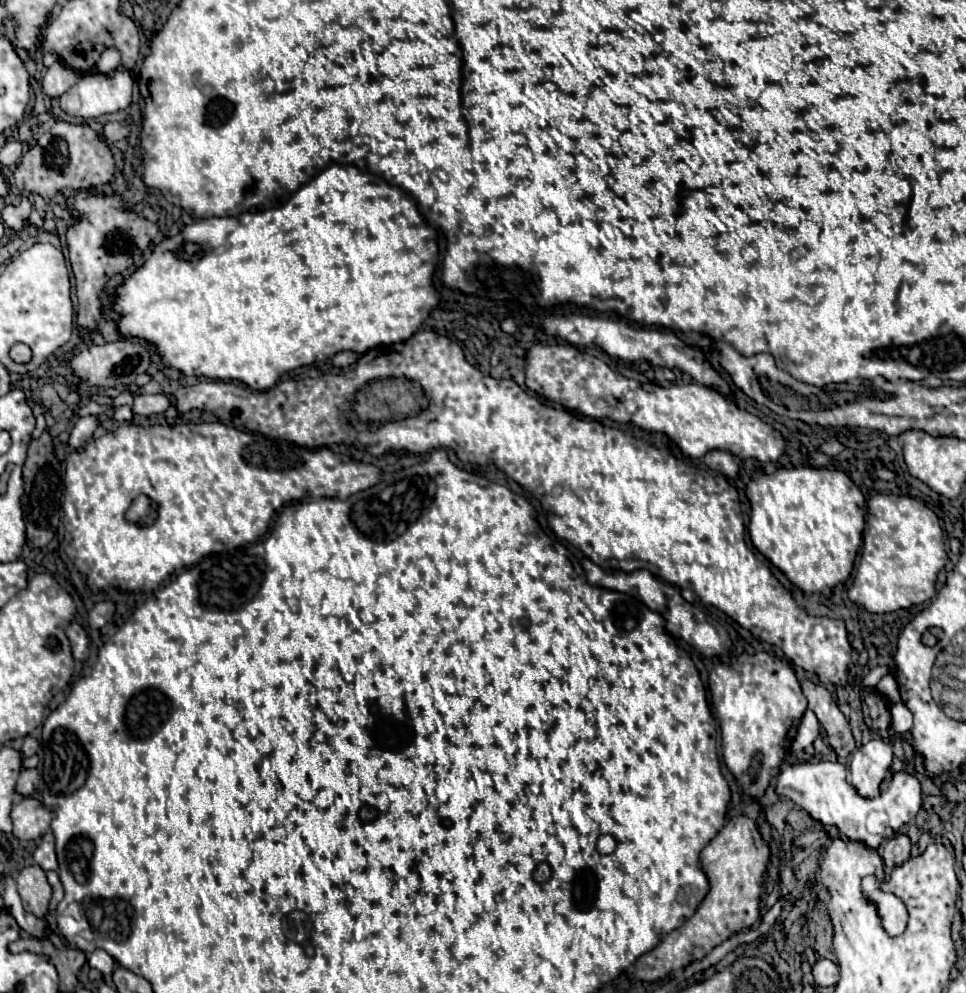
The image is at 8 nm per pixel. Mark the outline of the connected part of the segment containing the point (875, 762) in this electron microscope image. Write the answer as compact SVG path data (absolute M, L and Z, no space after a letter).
M871 740L851 754L851 784L865 798L875 798L893 764L893 748L883 740Z

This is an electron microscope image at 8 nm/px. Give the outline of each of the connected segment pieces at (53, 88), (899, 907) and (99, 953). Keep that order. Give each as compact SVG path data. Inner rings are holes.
M55 62L47 74L43 76L43 92L49 98L59 98L63 92L67 92L73 84L77 84L81 80L81 76L77 72L73 72L71 68L63 66L61 62Z
M873 876L865 877L861 885L865 896L879 906L879 914L881 914L885 930L891 936L901 934L905 930L905 920L907 920L907 912L905 912L905 906L901 904L901 900L895 898L893 894L881 892L879 886L875 884Z
M97 948L93 954L89 954L87 962L91 968L97 968L103 974L111 974L115 970L115 960L101 948Z

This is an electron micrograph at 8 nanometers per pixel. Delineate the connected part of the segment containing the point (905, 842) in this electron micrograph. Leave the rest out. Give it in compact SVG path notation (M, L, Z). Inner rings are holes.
M899 834L891 840L887 840L883 844L883 862L887 868L893 868L893 866L899 866L903 864L905 860L909 860L909 850L911 850L911 842L905 834Z

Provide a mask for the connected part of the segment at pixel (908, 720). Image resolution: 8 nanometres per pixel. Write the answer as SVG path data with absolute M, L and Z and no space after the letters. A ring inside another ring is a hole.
M897 702L891 706L891 730L895 734L903 734L911 728L913 724L913 716L911 712L903 706L903 702Z

